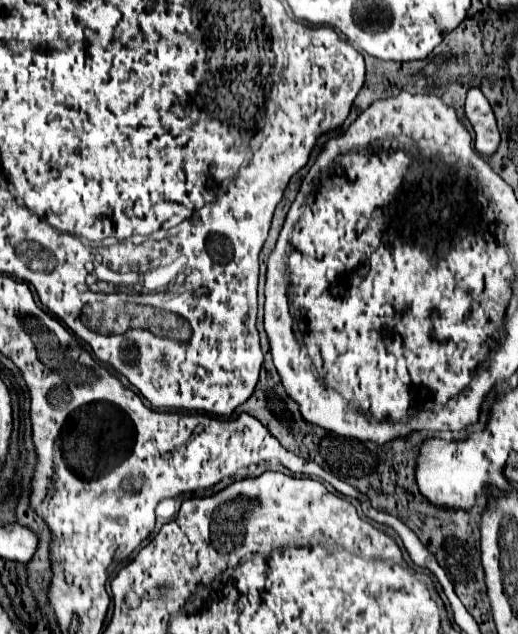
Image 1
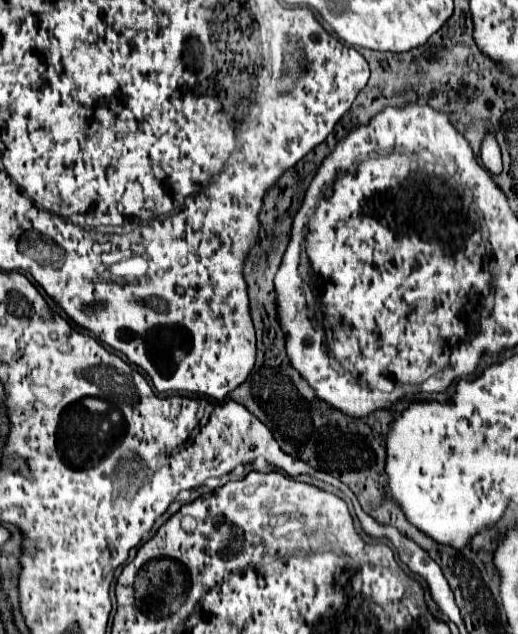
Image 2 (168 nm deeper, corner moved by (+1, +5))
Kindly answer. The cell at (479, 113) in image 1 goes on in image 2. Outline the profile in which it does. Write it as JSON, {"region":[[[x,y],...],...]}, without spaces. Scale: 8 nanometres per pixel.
{"region":[[[488,134],[482,142],[482,152],[480,152],[482,164],[490,174],[500,174],[502,172],[502,158],[500,158],[500,148],[496,146],[496,140],[492,134]]]}

